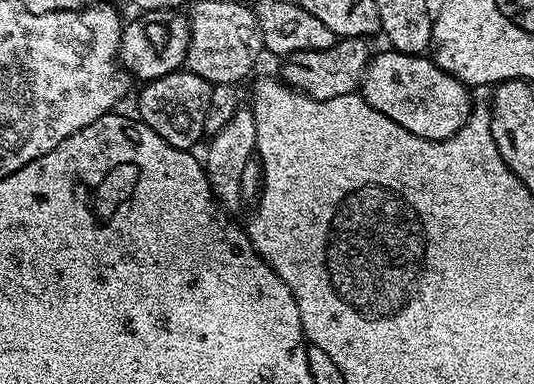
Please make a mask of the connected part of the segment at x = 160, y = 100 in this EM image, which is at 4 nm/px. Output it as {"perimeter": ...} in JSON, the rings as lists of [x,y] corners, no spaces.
{"perimeter":[[[186,71],[170,73],[161,79],[153,79],[142,86],[139,93],[138,120],[143,121],[165,143],[169,143],[178,149],[194,150],[199,140],[204,140],[205,111],[209,111],[209,95],[211,84],[201,75],[193,75]]]}

